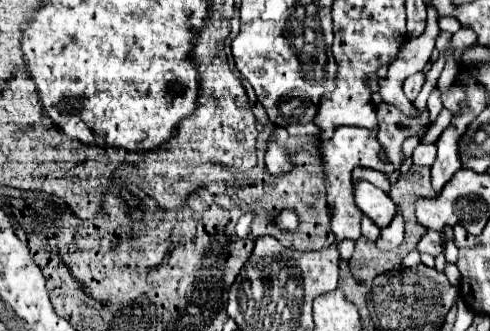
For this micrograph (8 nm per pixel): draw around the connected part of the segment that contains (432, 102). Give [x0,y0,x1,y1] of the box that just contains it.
[427,87,443,121]

